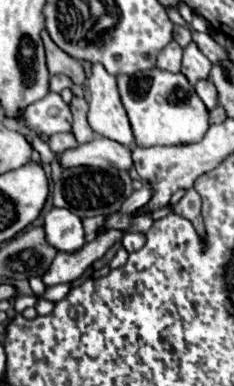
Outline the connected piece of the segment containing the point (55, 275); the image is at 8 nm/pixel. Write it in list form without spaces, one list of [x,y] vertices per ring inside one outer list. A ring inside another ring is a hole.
[[[106,229],[100,235],[96,235],[94,241],[86,241],[84,247],[80,247],[80,251],[58,253],[50,271],[44,275],[42,281],[46,283],[46,287],[76,281],[78,277],[82,277],[86,273],[86,269],[94,261],[98,261],[122,237],[124,237],[122,229]]]

